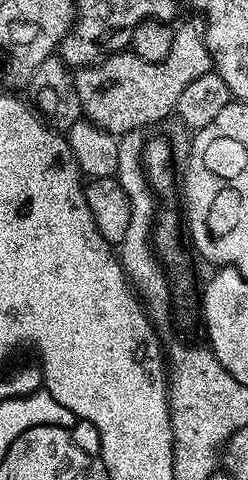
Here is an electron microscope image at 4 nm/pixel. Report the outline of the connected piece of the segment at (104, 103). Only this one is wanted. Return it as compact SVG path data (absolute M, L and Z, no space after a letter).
M185 22L180 27L176 27L171 52L163 56L163 60L158 62L148 62L132 52L122 52L111 54L108 58L103 58L99 62L94 62L92 66L80 67L73 74L75 92L79 96L81 113L88 121L106 130L109 134L120 136L129 134L132 130L145 128L148 122L161 122L168 114L172 115L179 104L179 96L191 80L199 80L199 76L210 73L213 70L213 57L209 55L209 49L205 43L205 23Z

